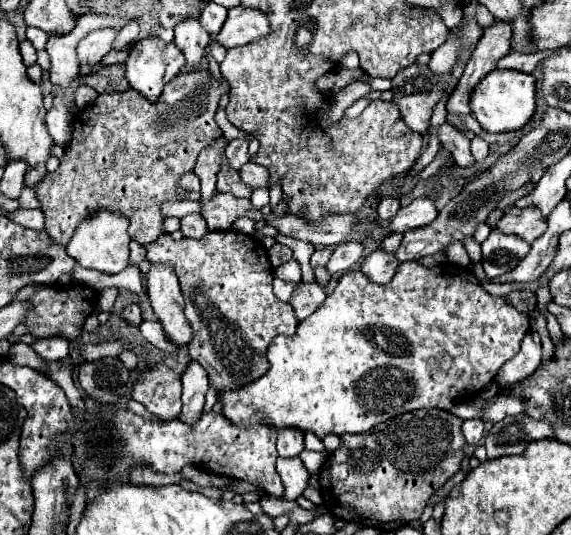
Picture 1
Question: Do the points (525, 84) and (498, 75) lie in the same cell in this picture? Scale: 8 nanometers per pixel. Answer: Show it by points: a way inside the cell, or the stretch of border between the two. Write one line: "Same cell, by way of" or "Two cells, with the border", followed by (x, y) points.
Same cell, by way of (525, 90)

